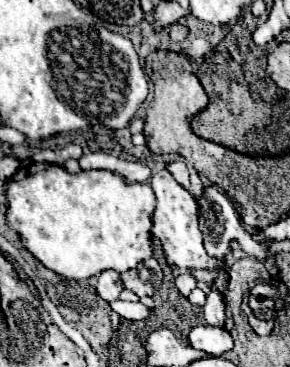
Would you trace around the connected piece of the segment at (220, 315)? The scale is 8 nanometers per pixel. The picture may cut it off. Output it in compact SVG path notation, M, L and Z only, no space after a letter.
M212 288L210 294L206 296L206 304L202 308L204 318L210 326L224 328L226 322L226 306L224 306L224 294L218 288Z

